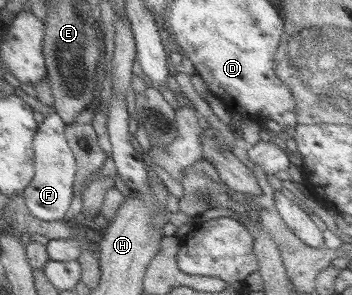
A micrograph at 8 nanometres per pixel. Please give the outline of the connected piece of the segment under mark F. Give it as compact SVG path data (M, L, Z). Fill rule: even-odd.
M50 111L33 135L33 176L30 183L23 189L22 197L28 213L39 221L63 220L70 200L73 197L73 181L75 176L75 159L67 145L63 131L65 126L55 111Z

